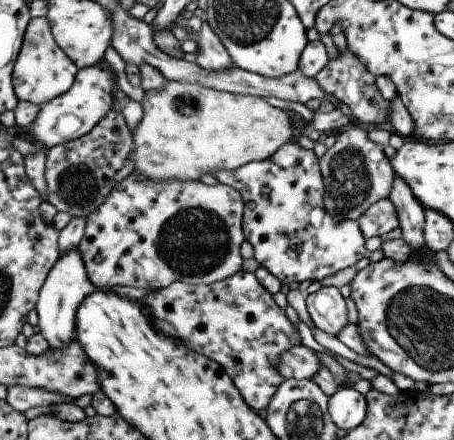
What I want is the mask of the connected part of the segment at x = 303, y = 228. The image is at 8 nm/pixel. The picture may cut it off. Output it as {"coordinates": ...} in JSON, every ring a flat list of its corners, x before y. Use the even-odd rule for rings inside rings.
{"coordinates":[[294,140,281,145,263,161,253,161,238,169,214,174,219,183,237,189,245,205,242,218,244,239,253,246,259,265,283,285,305,280,321,282,369,257,357,220,335,221,323,211,319,227,309,223,314,205,322,205,322,193,327,191,319,161,312,147,300,147],[308,194,315,199,309,201]]}

